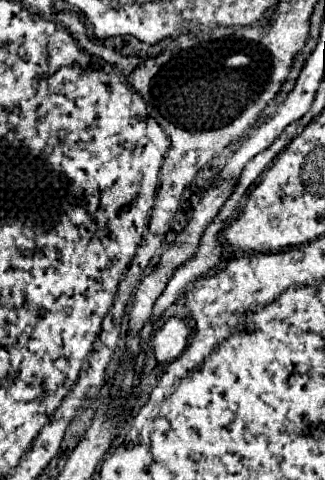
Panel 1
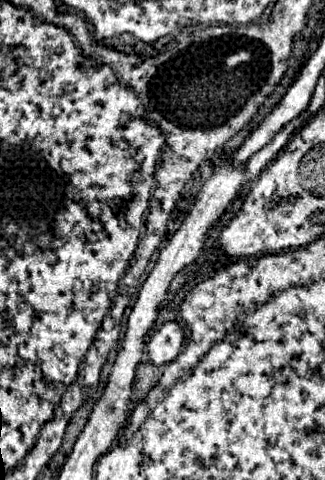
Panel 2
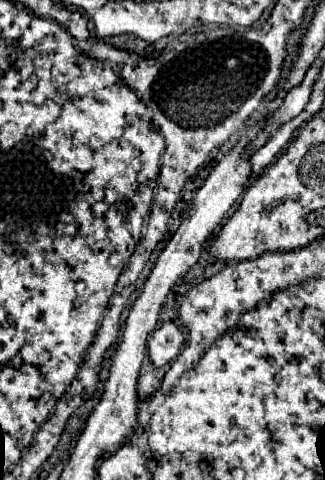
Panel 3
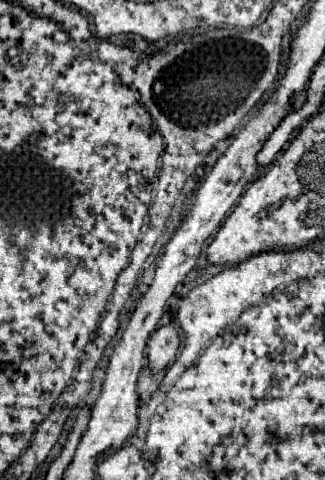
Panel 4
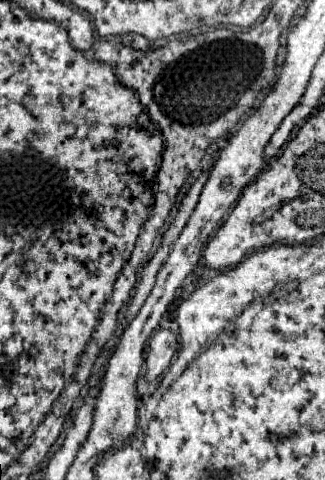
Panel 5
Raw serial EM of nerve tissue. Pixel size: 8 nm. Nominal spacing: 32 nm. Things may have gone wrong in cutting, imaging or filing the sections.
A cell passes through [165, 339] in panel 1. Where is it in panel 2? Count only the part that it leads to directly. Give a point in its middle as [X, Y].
[166, 343]

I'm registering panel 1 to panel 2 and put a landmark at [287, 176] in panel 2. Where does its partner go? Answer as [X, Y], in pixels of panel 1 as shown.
[288, 176]

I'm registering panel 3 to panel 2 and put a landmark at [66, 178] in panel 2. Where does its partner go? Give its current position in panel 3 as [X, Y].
[68, 179]

